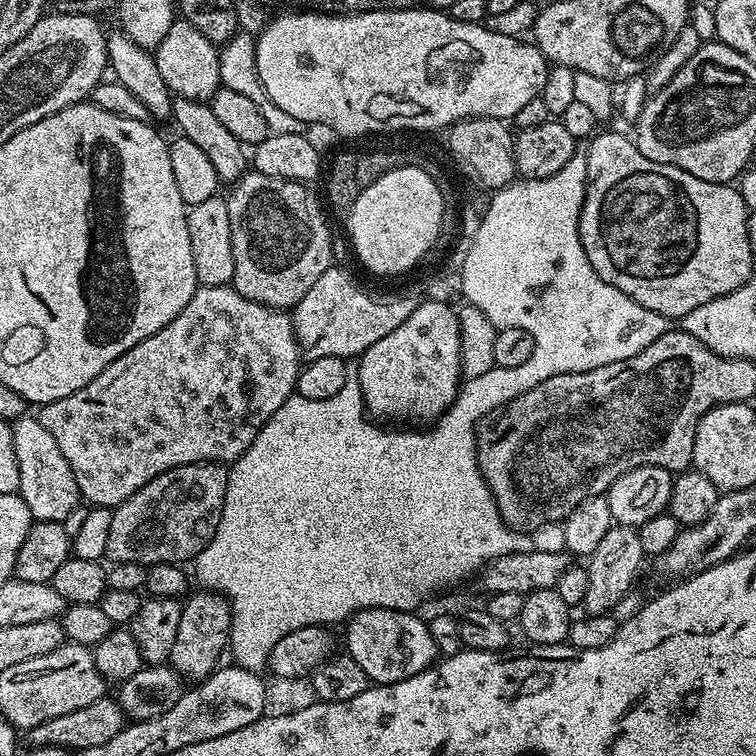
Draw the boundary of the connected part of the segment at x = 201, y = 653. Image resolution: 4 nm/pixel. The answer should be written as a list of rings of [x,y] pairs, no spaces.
[[[200,590],[197,593],[197,596],[189,595],[183,601],[182,622],[178,622],[174,650],[167,659],[167,663],[188,682],[205,680],[216,671],[221,663],[220,655],[223,652],[225,655],[232,635],[232,607],[228,605],[228,601],[219,592]]]

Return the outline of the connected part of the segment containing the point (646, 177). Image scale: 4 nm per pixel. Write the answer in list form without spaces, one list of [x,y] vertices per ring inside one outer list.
[[[597,131],[591,137],[586,151],[588,183],[584,189],[584,205],[580,211],[580,241],[582,250],[586,250],[586,258],[590,258],[590,266],[594,266],[602,282],[614,286],[614,290],[622,290],[622,294],[626,294],[626,298],[634,298],[638,306],[646,306],[646,310],[654,310],[654,314],[662,314],[669,318],[679,318],[690,314],[690,310],[698,310],[698,306],[714,298],[722,298],[747,284],[754,274],[754,268],[752,268],[754,253],[750,250],[750,238],[748,237],[749,209],[744,204],[739,191],[732,184],[702,182],[702,178],[694,178],[694,174],[686,174],[686,170],[678,170],[669,164],[650,162],[650,158],[646,158],[646,154],[639,152],[635,143],[629,137],[627,140],[620,132]]]

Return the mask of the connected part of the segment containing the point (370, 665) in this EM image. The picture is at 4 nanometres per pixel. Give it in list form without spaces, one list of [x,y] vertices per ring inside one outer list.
[[[371,608],[370,610],[362,610],[355,612],[352,619],[347,621],[346,629],[348,628],[348,648],[346,648],[347,655],[354,658],[354,662],[358,662],[358,666],[362,666],[362,670],[366,670],[369,681],[373,685],[378,684],[393,684],[394,682],[402,682],[406,678],[414,678],[416,674],[422,674],[426,669],[433,667],[437,663],[438,653],[436,650],[436,643],[434,638],[430,638],[430,630],[427,623],[422,619],[419,620],[419,615],[416,612],[403,612],[402,610],[386,610],[385,608]]]

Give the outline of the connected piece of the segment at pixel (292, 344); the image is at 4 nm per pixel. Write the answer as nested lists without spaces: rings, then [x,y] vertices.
[[[200,286],[190,298],[190,302],[186,302],[182,314],[178,314],[165,328],[158,330],[158,334],[150,334],[150,338],[138,342],[138,346],[126,350],[126,354],[110,362],[110,366],[106,366],[106,370],[102,370],[98,378],[82,386],[82,390],[74,390],[74,394],[66,394],[66,398],[58,398],[58,402],[43,405],[39,409],[38,419],[42,426],[46,426],[46,430],[50,430],[54,442],[58,442],[58,450],[62,450],[66,462],[70,462],[70,470],[74,470],[81,497],[85,501],[89,500],[89,505],[113,509],[126,498],[130,498],[130,494],[146,486],[146,482],[158,478],[158,474],[171,468],[187,464],[231,465],[251,446],[268,419],[294,395],[301,367],[300,344],[296,340],[291,315],[287,311],[268,308],[250,298],[242,298],[242,294],[238,294],[231,286]]]

